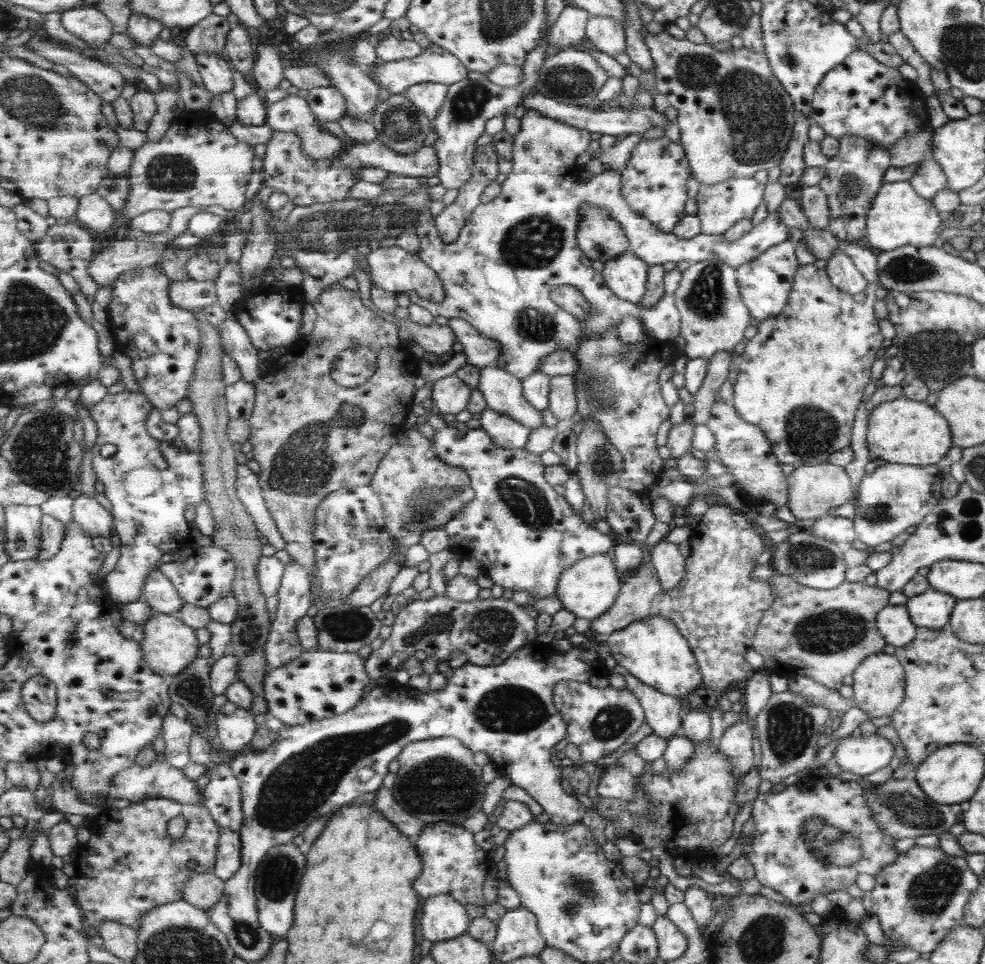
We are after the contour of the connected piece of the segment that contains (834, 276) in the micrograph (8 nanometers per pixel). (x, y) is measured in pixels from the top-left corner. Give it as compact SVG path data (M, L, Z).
M837 249L835 254L825 262L825 269L828 280L837 290L847 294L859 294L866 287L863 276L855 269L851 259L842 250Z

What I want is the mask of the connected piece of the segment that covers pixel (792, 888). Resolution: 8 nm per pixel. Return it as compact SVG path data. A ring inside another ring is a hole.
M813 778L813 785L809 788L806 788L804 784L797 784L786 786L783 791L777 793L758 793L753 804L751 804L751 817L753 818L756 829L753 831L751 841L745 851L746 859L753 868L754 878L756 878L763 887L779 892L786 902L796 907L807 903L810 904L813 898L816 896L826 896L828 892L845 891L848 886L855 884L853 881L858 874L865 874L874 878L879 870L883 870L887 864L891 864L891 861L895 860L899 851L897 851L893 845L895 842L894 838L882 832L882 828L876 823L877 821L873 821L873 813L869 811L867 801L863 799L863 794L864 791L863 788L861 788L861 784L857 784L857 782L853 781L843 782L843 780L838 780L837 778L818 778L818 780Z

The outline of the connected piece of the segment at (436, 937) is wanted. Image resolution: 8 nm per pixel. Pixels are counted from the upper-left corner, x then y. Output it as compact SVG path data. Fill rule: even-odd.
M451 895L424 899L420 918L422 936L433 944L461 937L468 934L471 919L466 906Z

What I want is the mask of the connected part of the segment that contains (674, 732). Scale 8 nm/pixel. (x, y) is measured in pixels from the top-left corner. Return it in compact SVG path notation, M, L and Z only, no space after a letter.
M626 674L626 688L638 695L642 707L646 710L646 723L651 726L653 733L667 740L681 734L681 708L679 698L664 695L654 686L645 684L641 679Z

